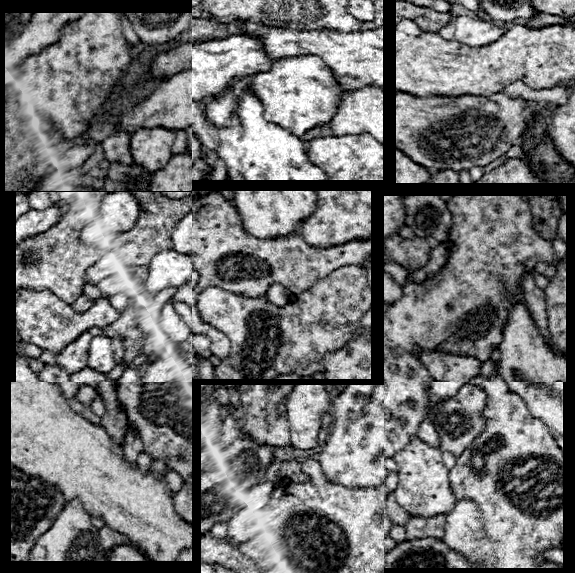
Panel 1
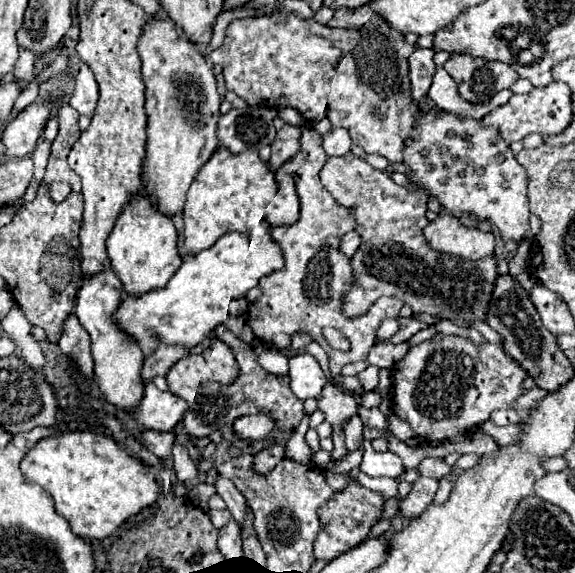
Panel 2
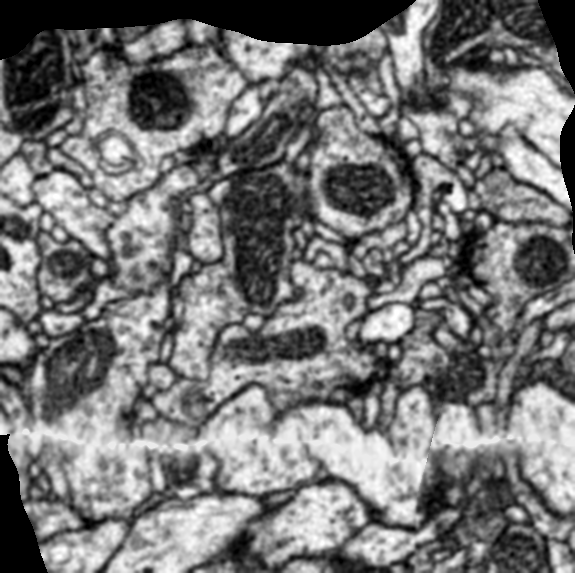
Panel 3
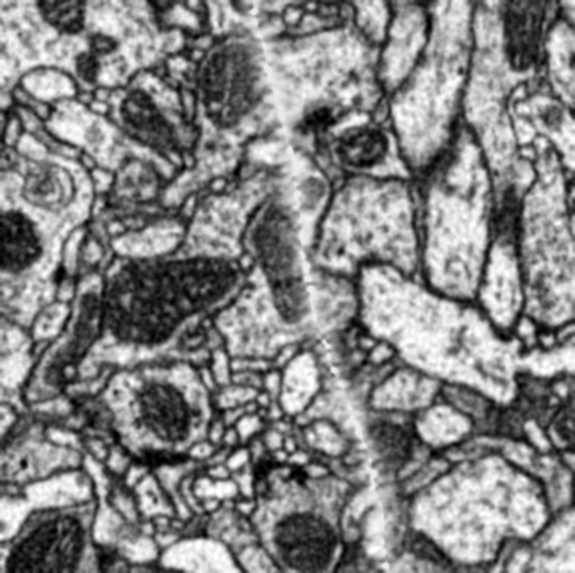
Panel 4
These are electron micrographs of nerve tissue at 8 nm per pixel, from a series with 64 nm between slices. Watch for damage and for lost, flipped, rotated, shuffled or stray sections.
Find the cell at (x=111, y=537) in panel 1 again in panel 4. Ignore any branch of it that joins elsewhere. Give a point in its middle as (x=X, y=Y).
(x=29, y=457)

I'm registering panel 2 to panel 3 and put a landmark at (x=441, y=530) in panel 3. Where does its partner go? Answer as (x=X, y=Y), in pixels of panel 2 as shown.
(x=69, y=337)

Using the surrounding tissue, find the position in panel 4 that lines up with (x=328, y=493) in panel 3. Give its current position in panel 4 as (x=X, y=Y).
(x=435, y=275)

